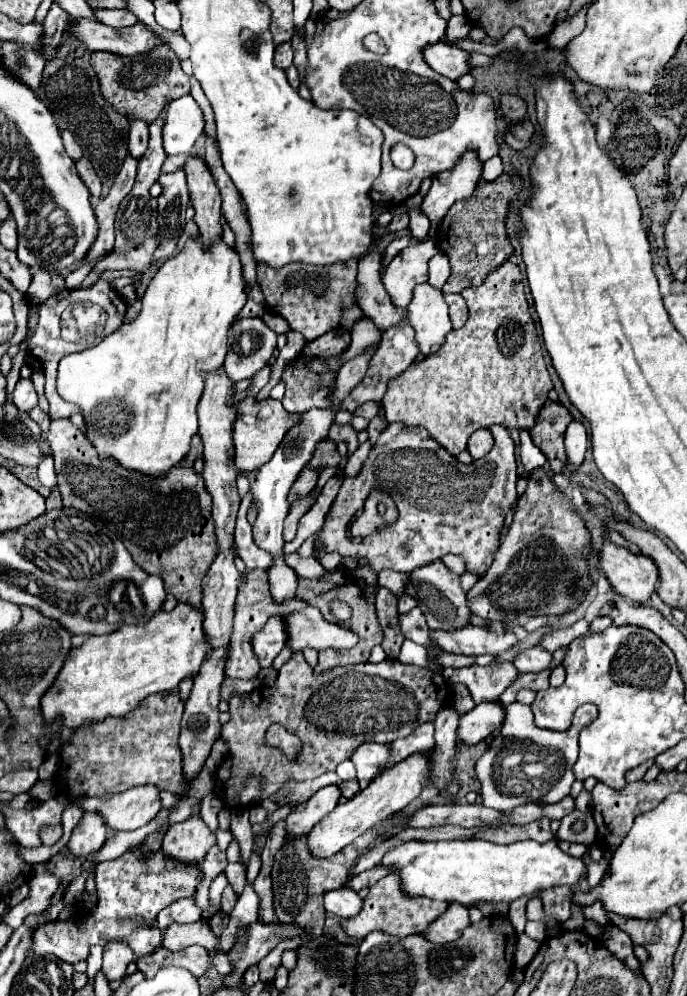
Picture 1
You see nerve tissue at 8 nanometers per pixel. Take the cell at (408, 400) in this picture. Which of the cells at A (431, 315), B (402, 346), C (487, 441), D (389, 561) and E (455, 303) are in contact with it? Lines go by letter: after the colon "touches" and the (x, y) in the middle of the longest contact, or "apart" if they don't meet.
A: touches (440, 345)
B: touches (392, 378)
C: touches (472, 434)
D: touches (429, 432)
E: touches (467, 310)

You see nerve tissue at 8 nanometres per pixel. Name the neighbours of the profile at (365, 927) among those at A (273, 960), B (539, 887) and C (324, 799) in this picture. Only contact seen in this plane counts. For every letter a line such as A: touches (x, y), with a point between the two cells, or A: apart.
A: apart
B: touches (416, 895)
C: apart

